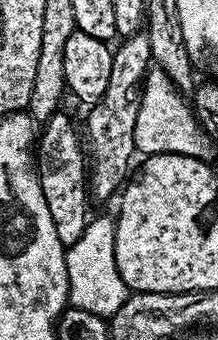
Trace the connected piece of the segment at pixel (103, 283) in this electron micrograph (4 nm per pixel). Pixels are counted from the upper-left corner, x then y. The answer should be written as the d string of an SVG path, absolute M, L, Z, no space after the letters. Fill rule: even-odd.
M110 214L91 218L82 238L65 250L67 261L68 294L71 306L94 313L95 316L111 318L129 297L128 287L118 273L117 261L114 257L114 241L116 240L116 222Z

